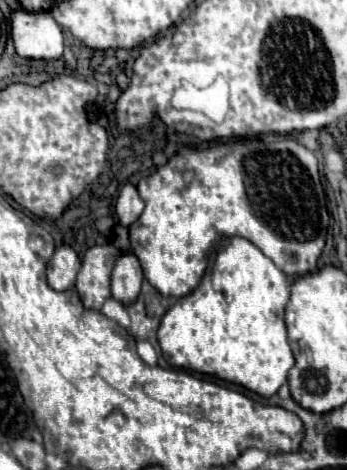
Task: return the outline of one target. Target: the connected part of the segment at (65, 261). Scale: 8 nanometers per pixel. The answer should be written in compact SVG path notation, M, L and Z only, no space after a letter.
M61 245L55 249L51 261L47 263L47 281L55 291L65 291L71 289L75 285L75 277L79 273L79 257L77 253L67 247Z

